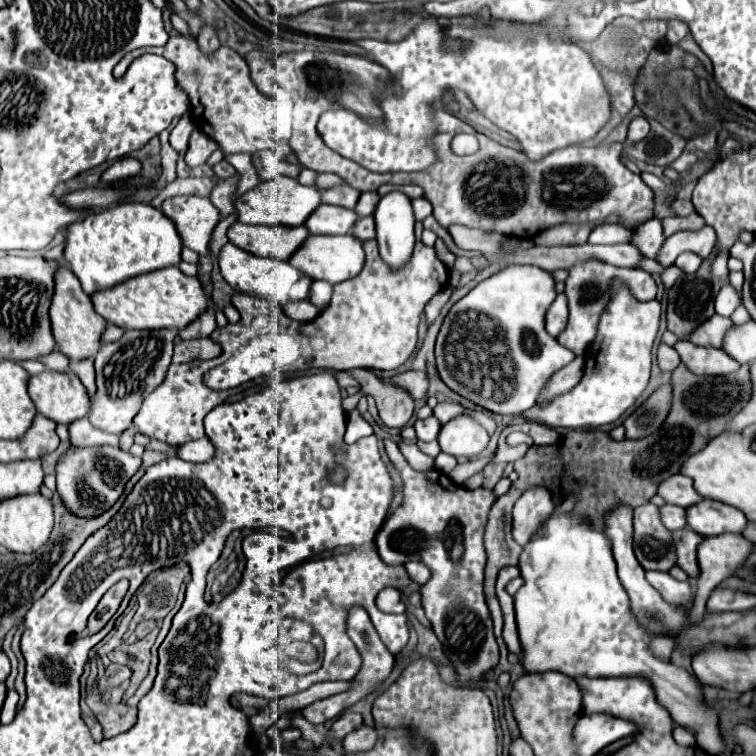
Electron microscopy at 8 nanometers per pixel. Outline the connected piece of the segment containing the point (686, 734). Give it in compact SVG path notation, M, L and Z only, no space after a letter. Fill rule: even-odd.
M674 727L672 735L674 735L674 741L676 741L678 745L690 747L690 745L694 745L694 743L696 743L696 741L694 741L694 735L692 735L690 731L686 731L684 727Z

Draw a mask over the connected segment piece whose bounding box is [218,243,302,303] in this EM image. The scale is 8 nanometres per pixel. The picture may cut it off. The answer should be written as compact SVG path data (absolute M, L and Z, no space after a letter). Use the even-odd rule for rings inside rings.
M226 243L220 249L220 257L218 257L218 265L222 271L222 277L240 293L248 293L248 295L256 295L256 297L264 297L264 299L274 299L278 303L288 301L288 291L290 287L296 283L296 279L300 279L300 271L296 271L290 263L282 261L282 259L262 259L256 257L252 253L246 253L242 249L238 249L232 243Z

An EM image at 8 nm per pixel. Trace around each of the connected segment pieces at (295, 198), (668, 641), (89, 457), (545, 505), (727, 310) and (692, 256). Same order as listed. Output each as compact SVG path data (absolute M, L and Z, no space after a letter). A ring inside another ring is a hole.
M276 177L272 181L262 181L254 189L246 191L236 199L236 213L240 223L252 225L288 225L298 227L312 215L312 211L322 203L320 191L314 187L306 187L292 177Z
M658 635L658 637L654 637L654 641L652 641L652 651L654 651L654 655L658 655L658 657L662 657L662 659L670 659L670 653L672 653L674 645L676 645L676 639L674 639L674 637Z
M112 445L70 447L56 463L56 489L64 503L76 511L76 515L98 515L118 501L126 481L138 471L140 463L140 457L134 457L128 451Z
M530 487L514 505L514 539L532 539L552 511L554 503L550 491L546 487Z
M726 285L726 287L722 287L720 293L716 295L716 313L718 313L718 315L724 315L724 317L730 317L732 311L734 311L740 303L742 303L742 301L740 301L740 295L736 295L736 291L734 291L730 285Z
M686 251L686 253L680 253L678 255L678 259L676 259L676 267L680 267L684 273L694 273L698 267L700 267L700 263L702 263L702 259L696 255L696 253L690 253L690 251Z

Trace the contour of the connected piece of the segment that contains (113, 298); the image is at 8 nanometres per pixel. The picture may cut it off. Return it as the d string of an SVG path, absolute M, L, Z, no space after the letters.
M166 267L132 277L116 287L96 291L90 299L96 313L122 329L184 329L208 307L202 283L196 277L186 277L178 267Z

